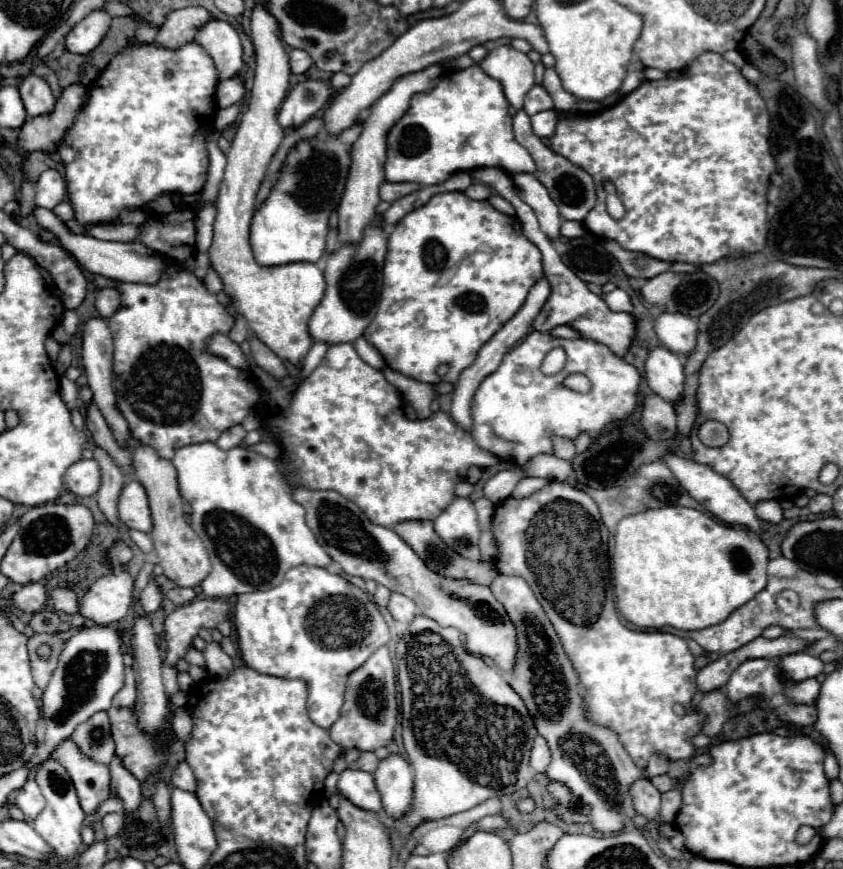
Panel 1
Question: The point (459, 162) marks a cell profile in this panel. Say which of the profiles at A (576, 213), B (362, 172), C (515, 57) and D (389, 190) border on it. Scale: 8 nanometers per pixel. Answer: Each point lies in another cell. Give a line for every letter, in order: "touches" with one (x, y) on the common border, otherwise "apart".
A: touches (522, 145)
B: touches (402, 117)
C: touches (496, 80)
D: touches (403, 182)

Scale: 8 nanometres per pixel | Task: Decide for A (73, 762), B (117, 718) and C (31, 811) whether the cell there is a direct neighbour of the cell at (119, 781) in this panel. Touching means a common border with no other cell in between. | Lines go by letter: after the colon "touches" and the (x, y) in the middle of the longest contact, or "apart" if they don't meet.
A: touches (110, 780)
B: touches (127, 768)
C: apart

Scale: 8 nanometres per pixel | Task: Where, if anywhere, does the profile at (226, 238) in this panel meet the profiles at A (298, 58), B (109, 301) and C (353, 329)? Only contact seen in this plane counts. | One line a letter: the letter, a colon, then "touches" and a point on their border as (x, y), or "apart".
A: touches (289, 62)
B: apart
C: touches (317, 304)

